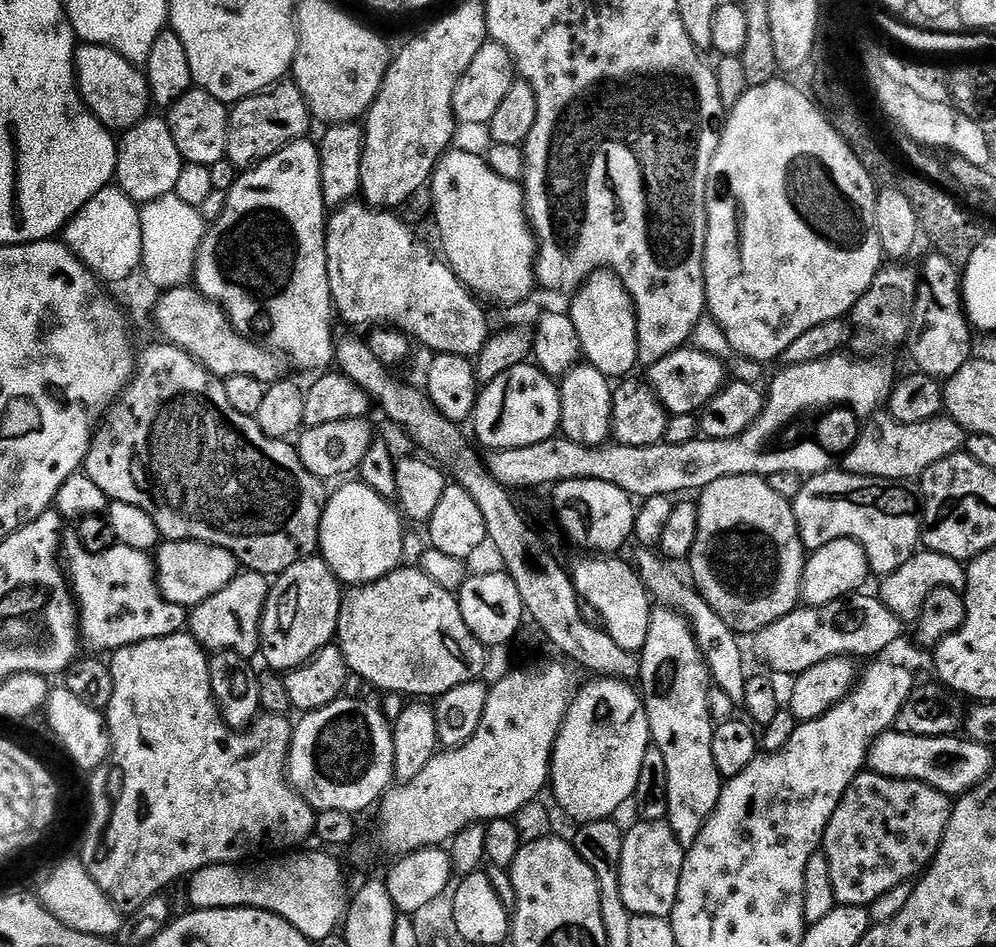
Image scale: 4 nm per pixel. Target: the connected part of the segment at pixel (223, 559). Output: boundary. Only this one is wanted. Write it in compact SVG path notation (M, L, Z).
M174 540L164 542L155 549L154 563L160 593L170 602L185 610L197 608L210 594L218 594L222 586L238 575L238 561L230 550L222 550L213 544L203 544L197 540Z

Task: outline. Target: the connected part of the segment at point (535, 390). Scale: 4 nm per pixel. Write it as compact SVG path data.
M535 363L516 364L505 375L494 378L479 389L476 397L474 425L476 436L488 450L514 450L553 439L560 428L560 389L557 381L541 372Z

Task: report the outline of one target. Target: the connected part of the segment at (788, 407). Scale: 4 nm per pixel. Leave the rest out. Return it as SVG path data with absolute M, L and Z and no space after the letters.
M833 354L826 360L812 360L809 364L794 364L785 367L772 380L772 389L766 392L766 403L762 408L763 419L768 419L776 430L784 429L785 420L793 425L810 410L810 406L851 406L875 413L876 408L885 403L892 391L894 376L888 373L884 364L876 364L872 358L855 358L851 360L845 354Z

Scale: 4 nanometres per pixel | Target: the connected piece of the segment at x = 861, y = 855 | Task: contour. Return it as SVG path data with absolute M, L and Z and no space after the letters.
M871 770L856 776L826 826L824 832L830 834L824 834L822 845L830 848L834 862L830 878L836 878L832 885L842 905L871 906L894 886L919 877L940 848L952 805L949 797L917 780L895 780Z

